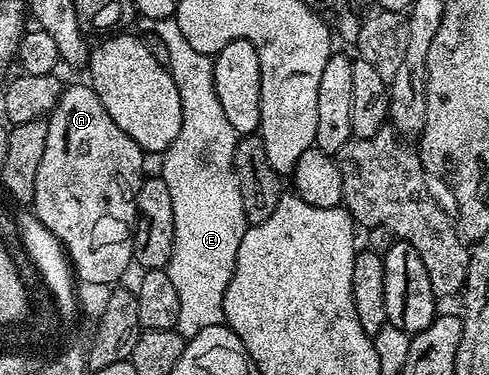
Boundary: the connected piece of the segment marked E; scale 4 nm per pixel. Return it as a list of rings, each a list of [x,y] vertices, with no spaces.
[[[174,18],[154,21],[153,31],[161,34],[165,47],[169,50],[169,62],[165,66],[171,73],[177,86],[177,94],[181,94],[181,134],[173,138],[166,152],[162,153],[163,172],[161,179],[169,186],[169,198],[173,198],[173,254],[165,271],[177,290],[177,298],[181,302],[181,310],[177,314],[175,328],[184,338],[201,334],[209,326],[224,323],[223,299],[225,290],[233,278],[233,270],[237,262],[237,246],[241,246],[241,238],[248,230],[245,210],[241,206],[241,186],[237,182],[237,174],[233,167],[233,150],[237,134],[233,126],[229,126],[229,118],[225,118],[225,110],[221,110],[221,102],[217,99],[217,90],[213,86],[214,59],[204,49],[189,46],[185,42],[185,34],[177,26]]]

